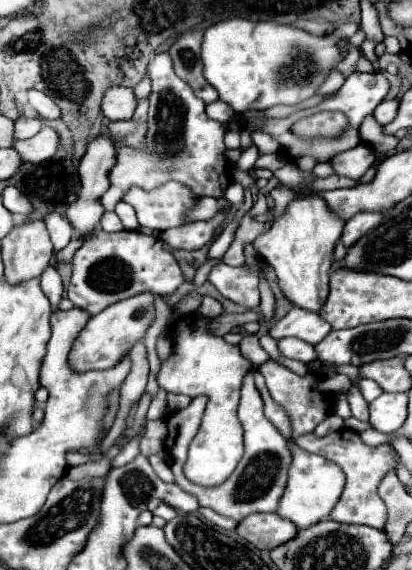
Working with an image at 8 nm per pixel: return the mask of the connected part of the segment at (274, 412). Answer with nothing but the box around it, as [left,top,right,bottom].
[254,371,292,439]

